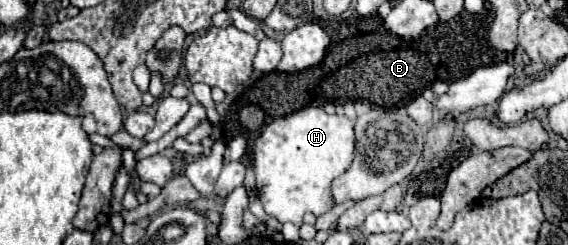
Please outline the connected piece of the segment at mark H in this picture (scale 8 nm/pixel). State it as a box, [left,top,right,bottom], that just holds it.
[253,107,353,223]

